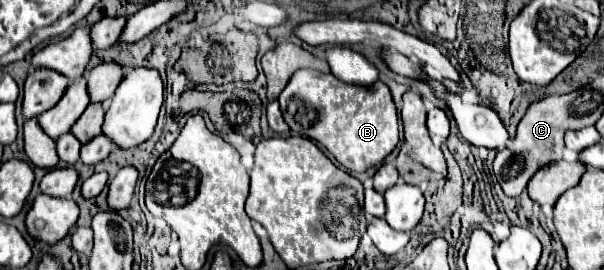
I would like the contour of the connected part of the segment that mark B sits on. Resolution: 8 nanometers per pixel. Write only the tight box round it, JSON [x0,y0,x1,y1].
[279,70,399,172]

